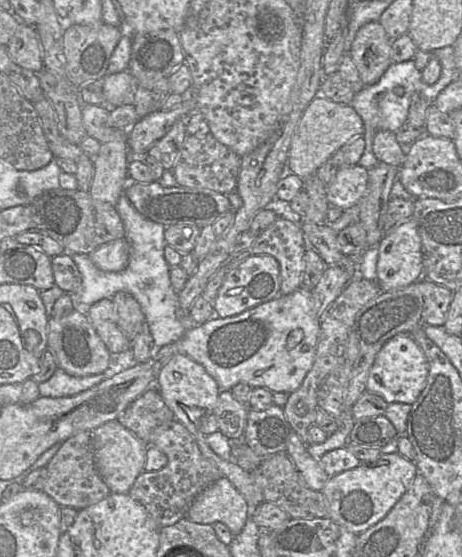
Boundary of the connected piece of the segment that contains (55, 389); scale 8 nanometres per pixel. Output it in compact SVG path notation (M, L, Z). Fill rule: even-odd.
M57 367L54 374L39 384L39 395L43 397L68 397L86 391L105 379L104 373L72 376Z

